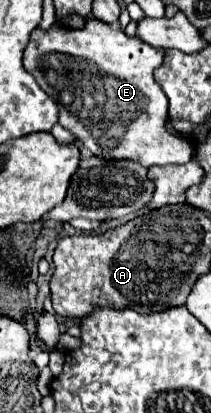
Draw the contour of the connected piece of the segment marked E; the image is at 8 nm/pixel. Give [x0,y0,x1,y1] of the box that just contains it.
[24,18,194,168]

